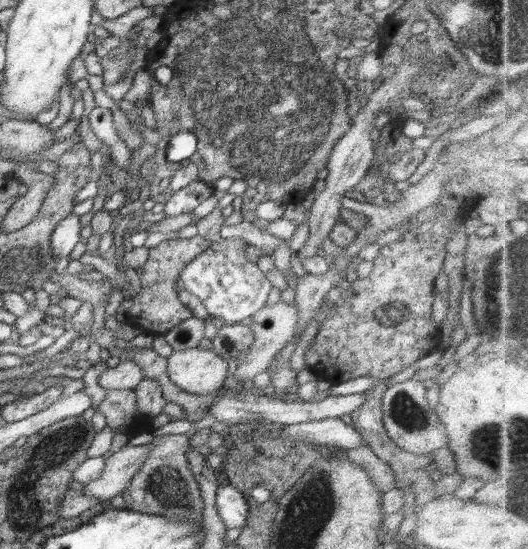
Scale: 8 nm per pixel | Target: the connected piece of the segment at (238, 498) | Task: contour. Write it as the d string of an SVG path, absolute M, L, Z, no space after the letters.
M231 484L222 486L216 491L216 503L219 518L223 520L227 530L243 528L246 525L250 510L245 497Z

